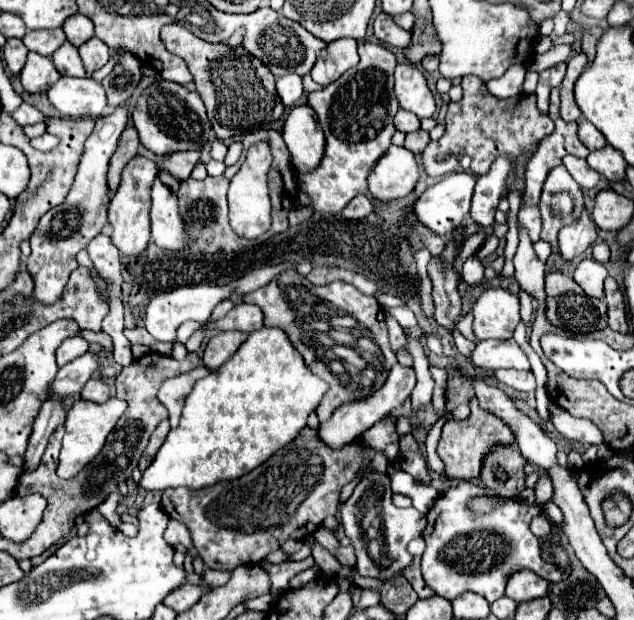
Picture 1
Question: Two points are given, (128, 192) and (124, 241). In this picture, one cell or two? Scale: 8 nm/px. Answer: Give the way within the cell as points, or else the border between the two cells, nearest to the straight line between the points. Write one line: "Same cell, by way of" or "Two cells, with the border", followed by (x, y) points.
Same cell, by way of (129, 217)

